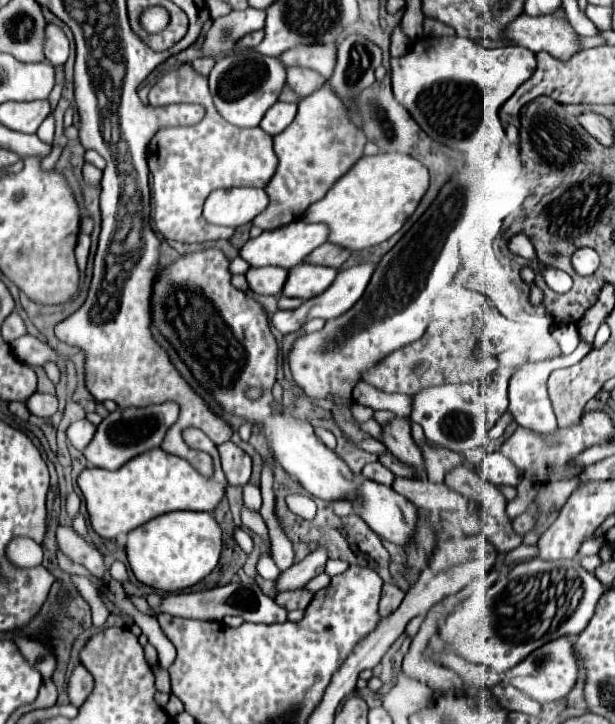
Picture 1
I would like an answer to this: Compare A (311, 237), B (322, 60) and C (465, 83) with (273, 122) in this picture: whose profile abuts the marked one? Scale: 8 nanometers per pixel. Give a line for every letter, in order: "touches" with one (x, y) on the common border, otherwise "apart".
A: apart
B: apart
C: apart

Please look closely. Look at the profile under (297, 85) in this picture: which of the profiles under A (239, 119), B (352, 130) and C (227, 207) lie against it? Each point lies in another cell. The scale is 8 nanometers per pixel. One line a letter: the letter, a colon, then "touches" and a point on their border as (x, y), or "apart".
A: touches (286, 75)
B: touches (315, 90)
C: apart

